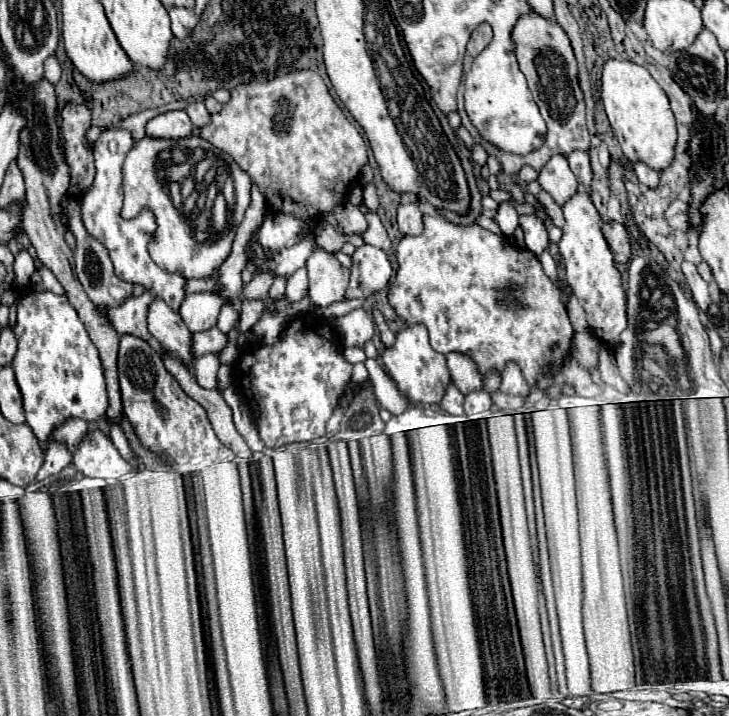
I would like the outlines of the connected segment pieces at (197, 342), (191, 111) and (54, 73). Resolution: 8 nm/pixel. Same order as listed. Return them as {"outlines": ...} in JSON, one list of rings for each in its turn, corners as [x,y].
{"outlines":[[[[214,327],[206,333],[194,333],[192,335],[192,353],[194,357],[206,355],[206,353],[220,353],[220,349],[226,345],[226,335]]],[[[202,101],[190,103],[190,105],[186,107],[186,113],[188,113],[190,121],[194,123],[194,127],[204,127],[204,125],[210,123],[210,113],[208,113],[208,109],[204,107]]],[[[50,55],[44,63],[44,77],[50,81],[50,83],[58,83],[60,79],[60,63],[54,55]]]]}

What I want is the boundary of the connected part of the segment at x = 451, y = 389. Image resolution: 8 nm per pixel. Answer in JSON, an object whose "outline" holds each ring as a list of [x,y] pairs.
{"outline":[[[450,381],[446,393],[440,401],[440,407],[448,413],[464,413],[462,403],[464,403],[464,393],[460,393],[460,389],[454,385],[454,381]]]}

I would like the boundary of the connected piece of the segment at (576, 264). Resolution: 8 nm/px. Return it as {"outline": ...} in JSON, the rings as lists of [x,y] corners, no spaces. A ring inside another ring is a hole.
{"outline":[[[578,191],[562,209],[566,225],[562,227],[562,239],[558,245],[566,265],[566,281],[586,311],[590,333],[610,345],[610,349],[616,349],[620,345],[620,333],[628,327],[626,291],[622,289],[622,275],[614,263],[614,255],[602,235],[602,219],[590,193]]]}

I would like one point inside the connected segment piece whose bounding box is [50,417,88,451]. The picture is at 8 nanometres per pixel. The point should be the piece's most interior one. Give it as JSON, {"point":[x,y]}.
{"point":[70,432]}

